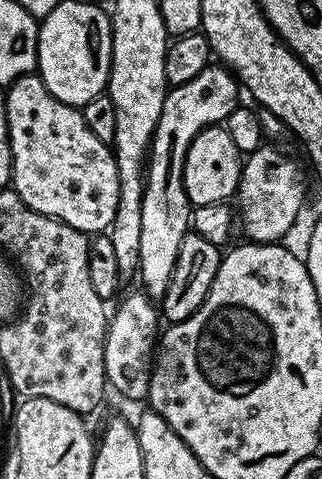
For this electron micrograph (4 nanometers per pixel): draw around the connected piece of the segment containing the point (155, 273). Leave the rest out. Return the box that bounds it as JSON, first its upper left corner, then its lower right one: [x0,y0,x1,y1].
[137,63,240,303]

